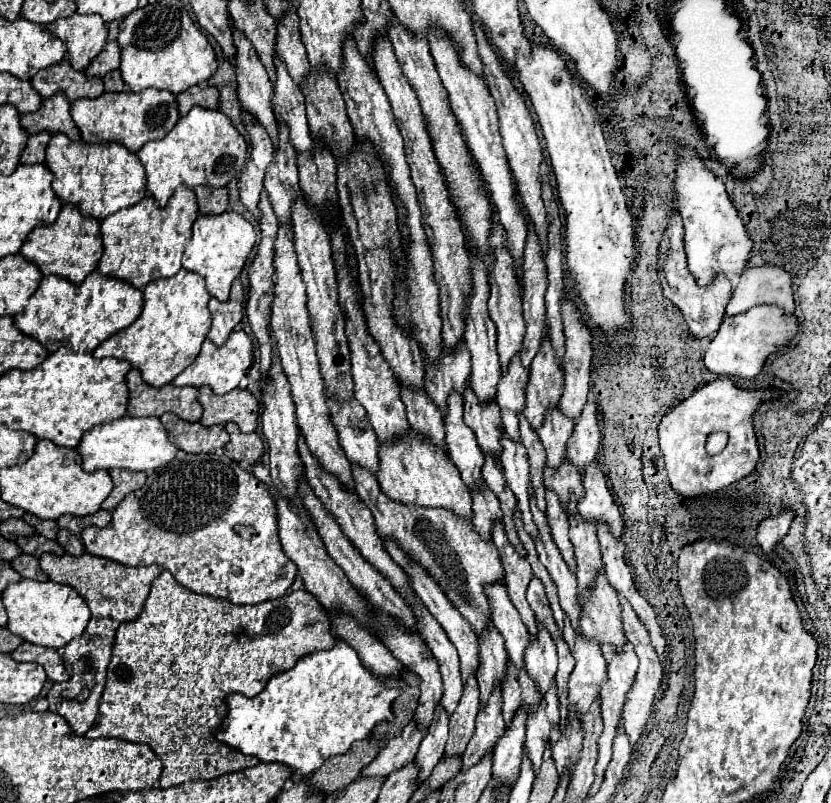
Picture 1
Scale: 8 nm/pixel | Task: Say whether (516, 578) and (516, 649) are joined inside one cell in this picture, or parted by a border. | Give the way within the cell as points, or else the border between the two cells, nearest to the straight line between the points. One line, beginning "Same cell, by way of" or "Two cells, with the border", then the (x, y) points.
Two cells, with the border (505, 585), (509, 598), (511, 598), (515, 608), (517, 608), (517, 612), (530, 632), (531, 638)

